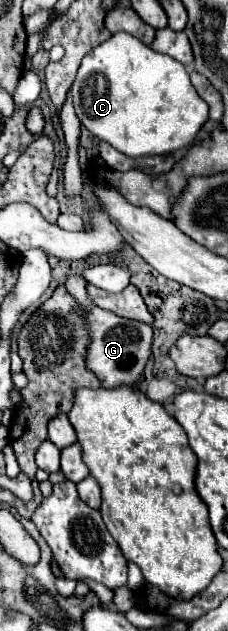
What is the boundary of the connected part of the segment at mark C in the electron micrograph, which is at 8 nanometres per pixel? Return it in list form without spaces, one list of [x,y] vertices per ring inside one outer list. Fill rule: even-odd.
[[[130,33],[112,35],[108,41],[92,49],[82,59],[70,91],[74,99],[76,117],[80,119],[80,123],[94,137],[110,143],[126,157],[166,155],[166,153],[172,155],[178,149],[194,145],[202,125],[208,121],[206,103],[202,101],[202,97],[198,97],[198,93],[194,93],[186,67],[168,55],[152,51],[148,45],[144,45]]]

